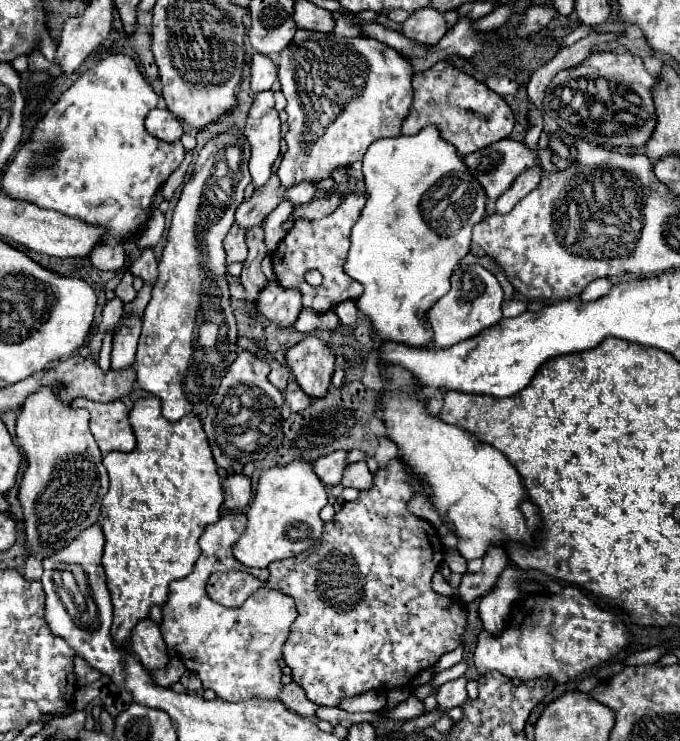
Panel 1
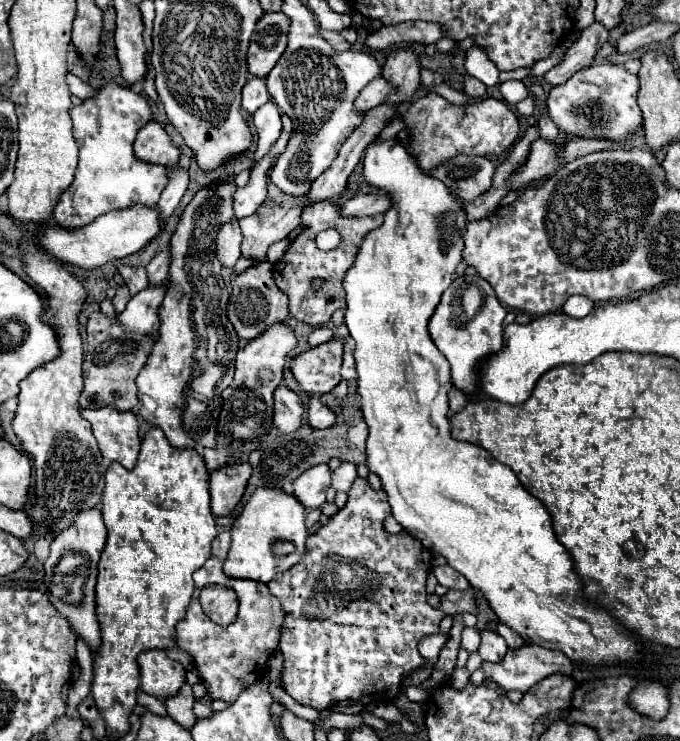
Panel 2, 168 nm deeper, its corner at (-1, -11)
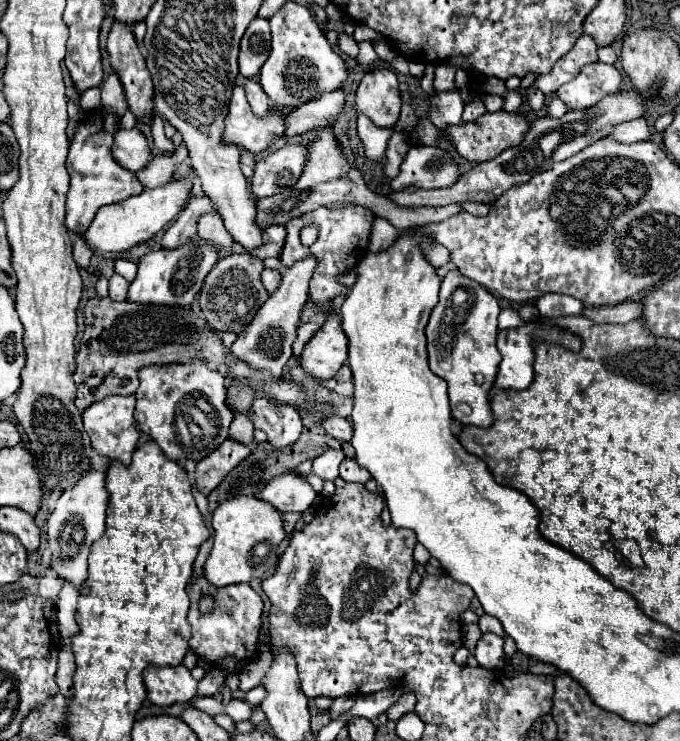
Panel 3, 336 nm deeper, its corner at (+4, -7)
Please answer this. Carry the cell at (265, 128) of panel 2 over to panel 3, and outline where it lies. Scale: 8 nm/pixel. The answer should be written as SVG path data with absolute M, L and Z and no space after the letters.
M247 80L245 82L245 90L247 90L247 100L249 100L251 110L255 112L255 116L259 116L259 118L267 116L271 106L269 106L269 98L265 96L261 84L255 82L255 80Z

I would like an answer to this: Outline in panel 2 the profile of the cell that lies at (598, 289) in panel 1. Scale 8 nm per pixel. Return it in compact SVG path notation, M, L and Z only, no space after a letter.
M570 296L570 300L564 302L562 312L566 316L574 316L574 318L584 318L594 310L594 302L586 300L586 296Z

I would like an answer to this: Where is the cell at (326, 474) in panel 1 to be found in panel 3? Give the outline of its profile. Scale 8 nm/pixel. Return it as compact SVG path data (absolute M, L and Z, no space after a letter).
M297 472L277 476L259 494L261 500L267 500L279 512L305 512L313 504L315 496L317 494L313 486L307 482L305 476Z

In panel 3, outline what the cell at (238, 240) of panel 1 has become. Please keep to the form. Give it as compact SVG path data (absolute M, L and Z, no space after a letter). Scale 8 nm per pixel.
M219 212L203 214L199 218L199 224L197 224L197 234L199 234L199 238L207 240L217 250L229 252L233 248L233 244L235 244L233 236L229 236L229 232L227 232L227 228L225 228Z

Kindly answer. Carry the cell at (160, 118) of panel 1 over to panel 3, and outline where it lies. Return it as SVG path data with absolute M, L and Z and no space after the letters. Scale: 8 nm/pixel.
M121 128L121 132L117 132L111 152L117 158L117 162L123 164L123 168L133 172L145 168L153 158L149 150L149 142L139 128L131 128L131 130Z

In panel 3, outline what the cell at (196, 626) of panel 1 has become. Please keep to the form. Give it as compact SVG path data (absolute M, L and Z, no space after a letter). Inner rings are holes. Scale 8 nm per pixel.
M203 576L195 578L189 584L187 592L191 600L191 608L187 616L187 622L191 624L191 640L189 640L191 652L207 658L211 664L221 662L223 658L235 658L239 664L253 662L259 652L259 630L261 630L261 612L263 612L261 596L248 583L216 588ZM201 594L210 595L215 600L213 612L207 616L201 614L197 608Z

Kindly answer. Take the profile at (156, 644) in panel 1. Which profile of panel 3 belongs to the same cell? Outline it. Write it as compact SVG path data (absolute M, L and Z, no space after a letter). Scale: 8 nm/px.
M147 666L143 672L147 700L155 706L171 706L187 702L197 694L197 680L191 676L189 668L177 666Z

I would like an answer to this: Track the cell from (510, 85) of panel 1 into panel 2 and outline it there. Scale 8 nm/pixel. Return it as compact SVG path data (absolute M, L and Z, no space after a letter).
M466 76L466 78L464 78L462 92L464 92L466 96L472 96L472 98L484 98L484 96L486 96L486 86L484 86L482 82L478 82L476 78Z

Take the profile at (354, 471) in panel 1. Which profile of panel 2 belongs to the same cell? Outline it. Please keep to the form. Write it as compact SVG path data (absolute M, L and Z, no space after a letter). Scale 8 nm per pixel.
M342 462L342 464L332 472L332 488L334 488L334 490L344 490L344 492L348 492L356 478L358 478L358 476L356 476L356 466L350 464L350 462Z

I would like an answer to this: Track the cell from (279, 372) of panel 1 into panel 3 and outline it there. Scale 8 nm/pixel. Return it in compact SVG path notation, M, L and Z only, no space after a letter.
M257 398L253 402L251 420L255 428L267 434L267 440L275 448L285 448L293 444L303 430L301 416L295 408L289 408L289 404L273 404L273 400L265 398Z

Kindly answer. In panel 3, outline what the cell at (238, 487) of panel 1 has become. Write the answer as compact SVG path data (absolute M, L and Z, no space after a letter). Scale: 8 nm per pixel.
M225 440L217 448L217 452L213 452L197 462L197 468L195 468L197 490L201 494L209 496L209 492L213 492L213 488L217 488L217 484L221 484L221 480L249 454L251 454L251 450L247 446Z

